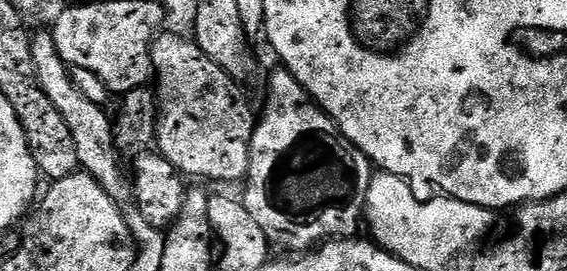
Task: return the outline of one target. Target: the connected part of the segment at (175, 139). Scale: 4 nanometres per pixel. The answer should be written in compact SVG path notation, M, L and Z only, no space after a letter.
M162 32L153 42L153 71L155 85L161 92L159 112L155 117L155 145L162 157L177 168L178 173L189 177L206 177L209 181L241 181L249 175L251 139L255 128L255 109L245 105L238 82L220 69L197 46L196 40L177 33Z

